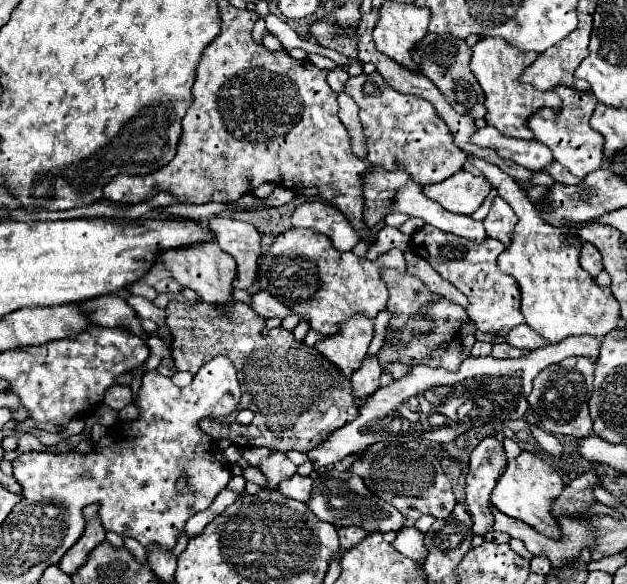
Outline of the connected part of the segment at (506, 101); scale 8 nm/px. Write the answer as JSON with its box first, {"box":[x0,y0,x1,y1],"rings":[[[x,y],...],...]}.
{"box":[471,37,561,139],"rings":[[[483,37],[473,47],[473,59],[471,69],[485,93],[485,121],[487,125],[493,125],[501,133],[519,137],[519,139],[535,139],[533,133],[527,129],[527,117],[537,113],[543,107],[549,107],[553,111],[561,109],[561,99],[553,91],[537,91],[533,85],[527,85],[521,79],[527,65],[531,65],[537,59],[537,53],[519,53],[515,47],[507,45],[499,37]]]}

